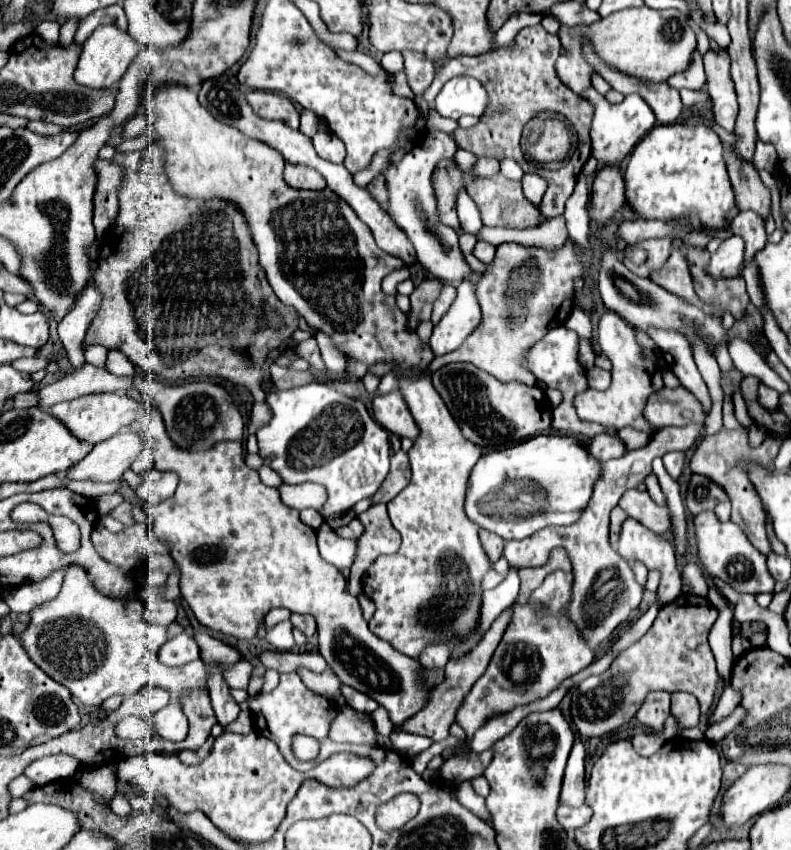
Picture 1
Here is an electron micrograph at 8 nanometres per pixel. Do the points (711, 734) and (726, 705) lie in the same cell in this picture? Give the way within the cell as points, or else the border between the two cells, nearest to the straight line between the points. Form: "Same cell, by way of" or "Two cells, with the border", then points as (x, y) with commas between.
Two cells, with the border (710, 723), (721, 722), (723, 719), (726, 719), (740, 705)

